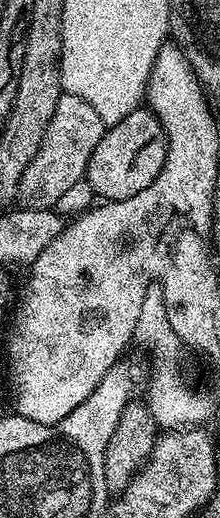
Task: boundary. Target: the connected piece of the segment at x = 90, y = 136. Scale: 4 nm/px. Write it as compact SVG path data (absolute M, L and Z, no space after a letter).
M72 93L61 94L57 105L53 107L53 119L43 136L37 155L25 167L25 175L19 180L18 204L25 209L55 209L58 201L84 180L89 155L93 155L93 147L101 143L105 126L101 115L85 99Z

